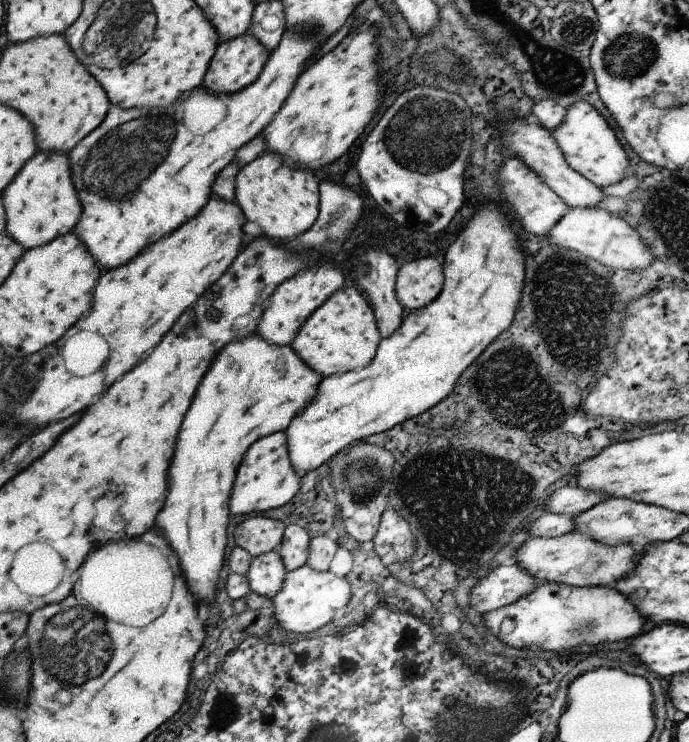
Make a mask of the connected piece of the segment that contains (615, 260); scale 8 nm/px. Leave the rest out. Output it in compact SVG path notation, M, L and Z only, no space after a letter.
M569 208L551 230L547 230L547 236L553 244L571 248L575 252L583 252L591 260L599 262L605 268L623 268L623 270L633 270L633 268L647 268L653 262L651 250L641 242L639 234L635 228L631 228L623 218L609 214L607 210L599 208Z

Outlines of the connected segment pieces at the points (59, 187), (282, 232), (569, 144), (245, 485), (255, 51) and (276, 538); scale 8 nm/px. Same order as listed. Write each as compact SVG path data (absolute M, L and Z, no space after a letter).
M37 152L19 176L13 178L11 186L3 190L3 206L7 214L7 230L5 234L19 242L23 250L35 250L39 246L47 246L47 242L55 242L57 236L65 236L81 214L81 206L77 200L77 188L71 184L69 172L69 154L61 152Z
M265 152L237 172L235 204L241 208L247 222L255 222L261 228L263 238L293 240L317 218L317 182L309 166L293 166L285 156Z
M581 100L573 102L565 112L563 122L557 128L553 128L551 138L555 138L555 142L559 144L559 150L563 152L567 166L571 166L571 170L575 170L579 176L587 178L597 188L611 186L625 178L627 156L625 156L623 148L619 146L613 130L607 126L603 116L591 104L581 102Z
M275 432L261 438L247 450L243 466L239 466L239 478L235 478L235 494L231 494L231 516L245 516L255 512L267 512L287 504L299 488L299 476L287 456L287 438L283 432Z
M249 32L241 34L239 38L231 38L227 42L221 42L215 50L215 58L211 58L211 66L207 66L207 78L203 78L205 90L223 96L223 94L235 94L239 90L245 90L251 86L259 74L263 74L267 66L267 58L271 52L267 52Z
M251 516L235 526L235 546L247 550L251 558L271 554L283 544L285 524L263 518L263 516Z

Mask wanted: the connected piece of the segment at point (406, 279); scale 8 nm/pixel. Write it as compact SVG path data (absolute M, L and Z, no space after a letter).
M431 256L417 258L399 266L395 294L403 308L417 310L427 306L439 294L441 282L441 264L437 264L437 260Z

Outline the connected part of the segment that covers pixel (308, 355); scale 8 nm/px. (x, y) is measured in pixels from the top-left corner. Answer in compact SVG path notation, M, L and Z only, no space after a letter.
M343 286L331 294L331 298L327 298L327 302L323 302L323 306L319 306L319 310L303 322L303 326L299 326L299 334L295 334L289 346L295 356L299 356L299 360L303 360L303 364L307 364L321 378L359 370L373 360L379 342L379 328L375 328L373 316L375 312L371 312L363 296L359 300L359 292L355 288Z

